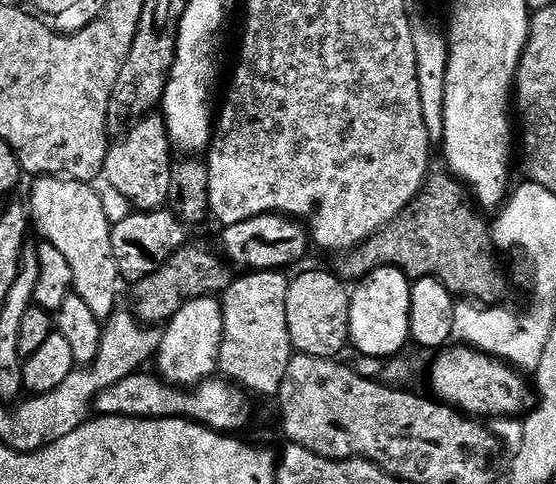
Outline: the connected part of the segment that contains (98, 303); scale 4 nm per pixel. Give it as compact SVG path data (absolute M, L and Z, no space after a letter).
M38 176L32 183L33 192L29 195L27 202L27 213L30 217L30 224L47 242L67 260L71 266L73 290L72 292L83 298L89 306L91 313L102 323L106 322L115 312L117 301L117 283L120 284L120 272L117 270L117 263L114 261L113 250L110 243L111 224L105 217L103 205L98 192L90 185L75 182L74 179L61 179L57 176Z

